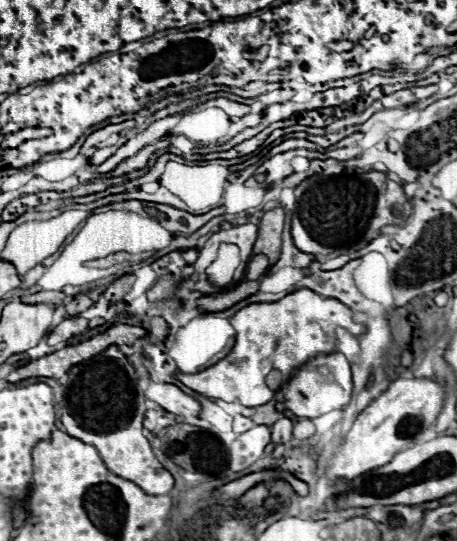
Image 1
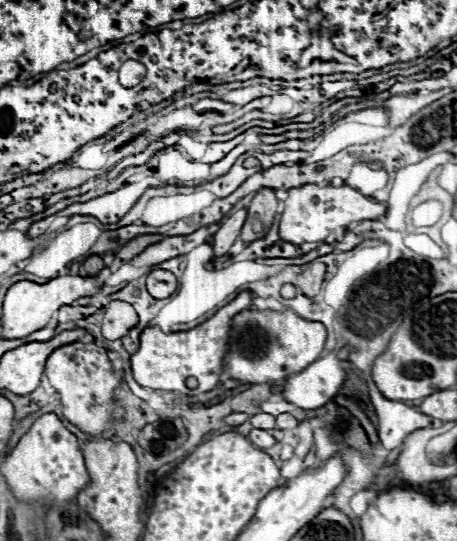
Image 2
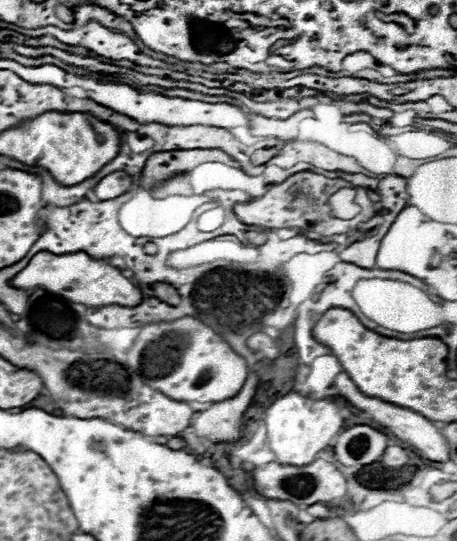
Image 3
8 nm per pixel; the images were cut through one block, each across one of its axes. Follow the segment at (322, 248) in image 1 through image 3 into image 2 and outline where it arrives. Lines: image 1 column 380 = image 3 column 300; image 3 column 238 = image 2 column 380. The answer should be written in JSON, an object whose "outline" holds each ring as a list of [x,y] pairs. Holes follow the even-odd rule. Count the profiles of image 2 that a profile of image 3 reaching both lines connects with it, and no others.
{"outline":[[[304,184],[300,188],[292,188],[286,200],[286,210],[280,218],[280,236],[284,242],[292,242],[296,246],[306,242],[320,242],[328,234],[338,228],[346,228],[352,222],[362,220],[380,220],[386,214],[386,206],[372,200],[370,196],[360,194],[350,186],[318,186]]]}

